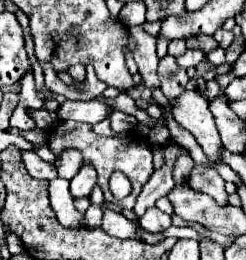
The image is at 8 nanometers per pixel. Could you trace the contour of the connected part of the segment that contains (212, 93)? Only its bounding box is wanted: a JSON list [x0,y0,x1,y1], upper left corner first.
[199,79,225,101]

